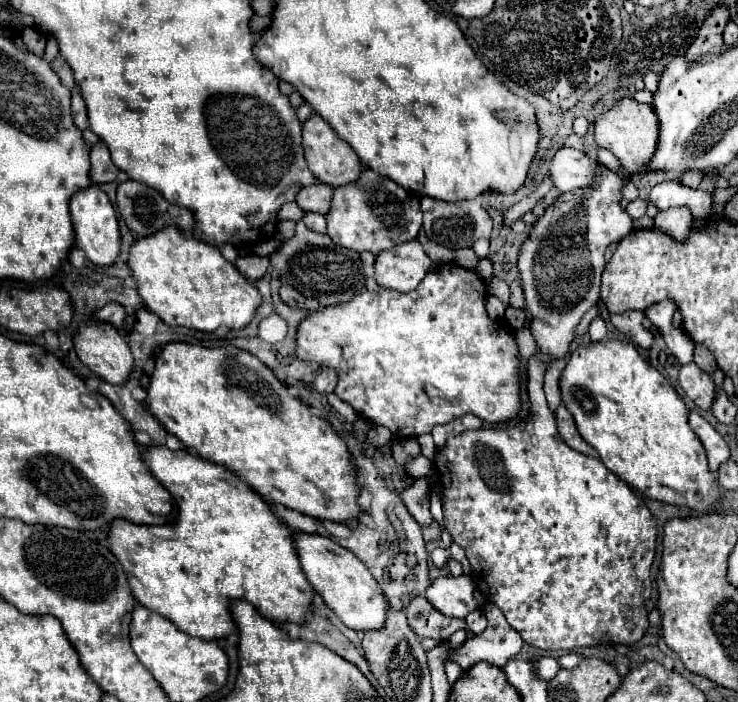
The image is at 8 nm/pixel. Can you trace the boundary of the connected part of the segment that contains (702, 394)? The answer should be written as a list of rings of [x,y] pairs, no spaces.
[[[694,362],[690,366],[682,366],[678,382],[686,396],[702,410],[710,410],[714,398],[714,382],[712,378],[702,372]]]

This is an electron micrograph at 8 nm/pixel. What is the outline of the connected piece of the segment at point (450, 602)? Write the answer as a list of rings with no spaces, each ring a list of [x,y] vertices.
[[[470,576],[436,578],[424,592],[426,600],[430,600],[430,604],[448,618],[464,618],[468,612],[476,610],[478,606],[472,594]]]

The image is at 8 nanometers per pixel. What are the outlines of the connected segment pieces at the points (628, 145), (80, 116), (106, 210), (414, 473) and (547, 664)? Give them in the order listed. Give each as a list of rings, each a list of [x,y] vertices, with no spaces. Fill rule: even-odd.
[[[622,98],[614,102],[614,106],[608,112],[600,114],[594,120],[596,144],[610,150],[620,160],[620,164],[630,172],[642,170],[642,166],[646,166],[646,162],[650,160],[650,154],[654,154],[656,136],[658,136],[658,120],[654,118],[652,106],[640,104],[634,98]]]
[[[74,86],[72,90],[72,118],[78,130],[86,130],[88,122],[86,122],[86,104],[78,92],[78,86]]]
[[[90,184],[88,188],[82,188],[72,194],[70,214],[72,214],[74,234],[76,234],[76,246],[86,252],[86,258],[90,262],[94,262],[98,266],[110,266],[118,256],[120,230],[118,230],[114,206],[110,204],[108,196],[96,184]]]
[[[418,456],[418,458],[414,458],[414,460],[408,462],[406,472],[408,472],[408,476],[412,476],[412,478],[428,476],[428,474],[432,474],[432,462],[430,462],[426,456]]]
[[[540,656],[540,666],[536,662],[536,672],[540,674],[542,680],[550,682],[554,678],[554,674],[560,672],[560,662],[556,658],[552,658],[552,656]]]

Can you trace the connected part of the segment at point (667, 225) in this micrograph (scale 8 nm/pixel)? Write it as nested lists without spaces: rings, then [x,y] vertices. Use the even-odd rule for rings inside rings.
[[[688,206],[668,208],[668,210],[656,214],[654,226],[658,226],[660,230],[666,230],[668,234],[674,234],[678,238],[686,238],[686,230],[690,230],[690,226],[692,226],[692,214],[690,214]]]

